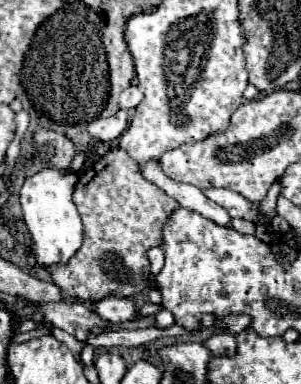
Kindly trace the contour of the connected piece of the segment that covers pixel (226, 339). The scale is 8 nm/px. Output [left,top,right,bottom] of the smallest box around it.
[203,332,235,356]

